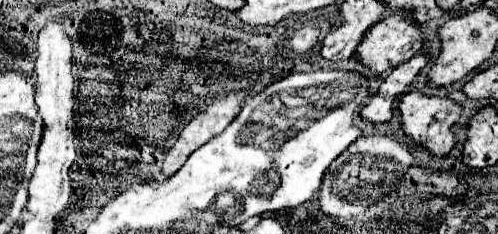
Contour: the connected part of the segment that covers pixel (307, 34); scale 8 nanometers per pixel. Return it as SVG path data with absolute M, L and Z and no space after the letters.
M307 25L307 27L297 29L295 35L289 39L291 49L295 51L295 55L305 57L311 51L311 47L317 43L317 35L319 35L319 29L317 27L309 27Z

